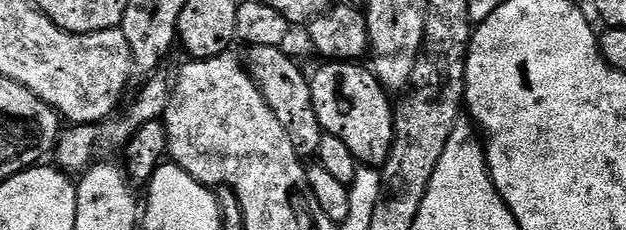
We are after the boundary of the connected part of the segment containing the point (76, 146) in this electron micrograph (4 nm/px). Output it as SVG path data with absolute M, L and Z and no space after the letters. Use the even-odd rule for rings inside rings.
M161 73L155 74L149 78L150 81L142 89L142 94L131 105L130 114L127 117L122 117L119 121L111 120L109 123L95 123L93 125L75 125L71 124L69 128L59 137L56 146L56 161L57 168L65 171L70 175L81 175L95 164L96 159L105 149L121 150L123 146L129 142L134 136L135 131L144 123L149 121L157 121L163 118L167 108L170 105L170 100L173 97L173 86ZM111 124L111 125L110 125ZM75 173L75 174L74 174Z

